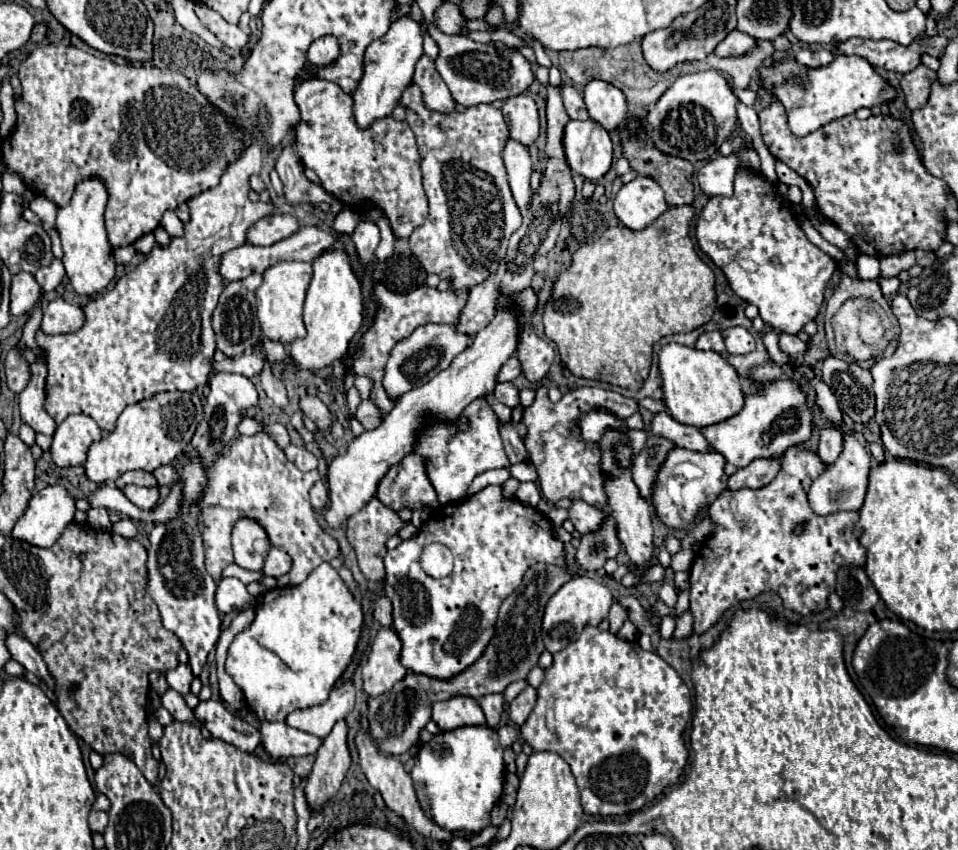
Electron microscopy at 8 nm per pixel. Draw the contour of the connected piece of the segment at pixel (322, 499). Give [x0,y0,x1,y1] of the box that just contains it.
[310,481,328,511]

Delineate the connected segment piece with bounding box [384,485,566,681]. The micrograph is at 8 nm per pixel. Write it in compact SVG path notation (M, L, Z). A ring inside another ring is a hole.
M498 485L430 513L422 527L426 531L388 551L384 591L394 607L392 629L402 639L402 665L416 675L450 681L480 659L494 635L502 601L520 585L528 567L534 563L564 567L566 551L538 509L504 499ZM430 543L442 543L454 555L454 571L444 579L428 577L420 567L420 553Z

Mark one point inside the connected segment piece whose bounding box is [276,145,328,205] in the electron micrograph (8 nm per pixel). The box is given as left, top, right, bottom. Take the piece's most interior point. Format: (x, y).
(297, 188)

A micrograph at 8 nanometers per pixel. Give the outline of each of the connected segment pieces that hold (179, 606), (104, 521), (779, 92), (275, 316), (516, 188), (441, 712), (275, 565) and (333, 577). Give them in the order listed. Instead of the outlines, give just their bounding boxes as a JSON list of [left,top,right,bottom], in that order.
[[148,505,220,677],[86,507,112,531],[760,55,896,137],[256,261,312,345],[502,137,532,209],[432,697,486,731],[262,547,292,579],[226,563,364,721]]

